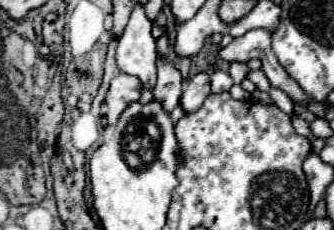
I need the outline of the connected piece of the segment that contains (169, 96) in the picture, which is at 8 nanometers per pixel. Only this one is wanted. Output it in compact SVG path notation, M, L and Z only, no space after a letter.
M166 34L158 40L158 82L154 86L154 102L162 106L166 114L174 110L174 106L180 100L180 90L182 90L182 78L180 72L172 66L170 62L170 40Z

